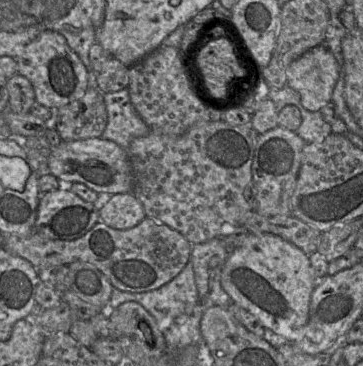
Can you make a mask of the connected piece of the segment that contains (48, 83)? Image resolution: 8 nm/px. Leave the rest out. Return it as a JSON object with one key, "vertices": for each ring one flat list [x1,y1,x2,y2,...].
{"vertices":[[45,30,29,42,17,57,18,74,26,77,35,92,35,101,56,110,81,98,90,86,87,68,78,55,69,47,63,35]]}

